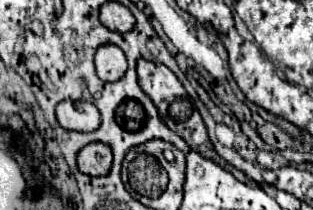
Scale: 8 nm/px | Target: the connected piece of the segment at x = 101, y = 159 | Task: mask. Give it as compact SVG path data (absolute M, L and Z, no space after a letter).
M102 142L88 144L78 154L78 168L88 176L106 176L112 168L112 150Z

